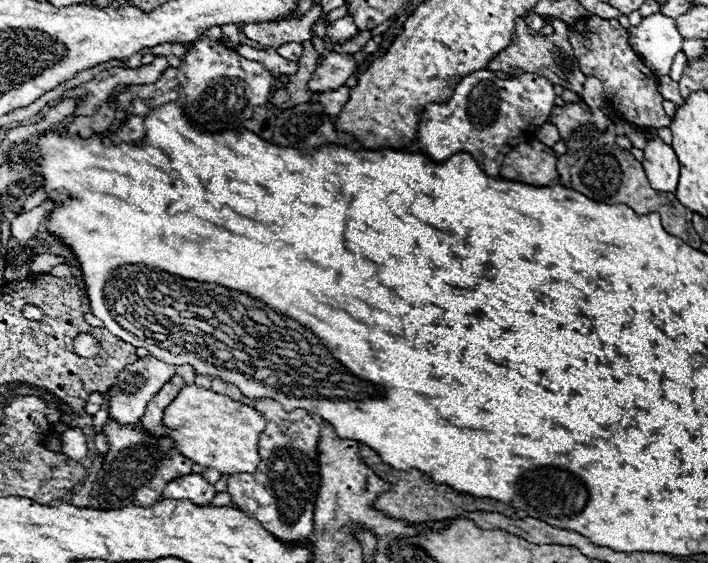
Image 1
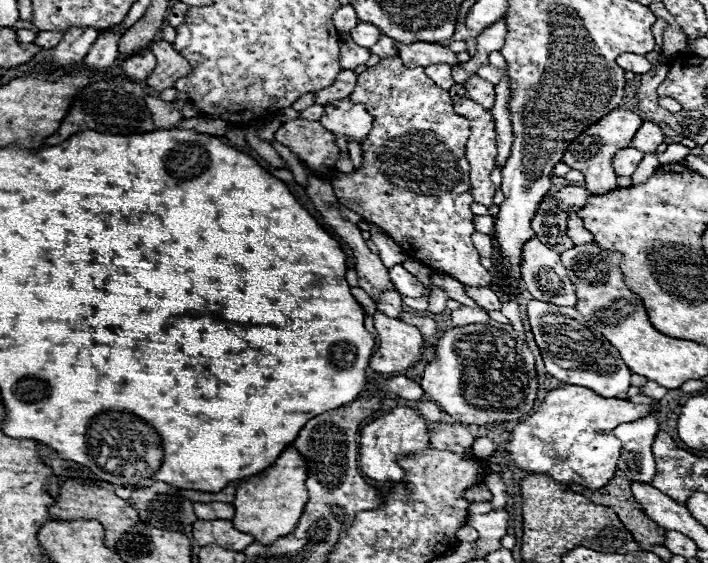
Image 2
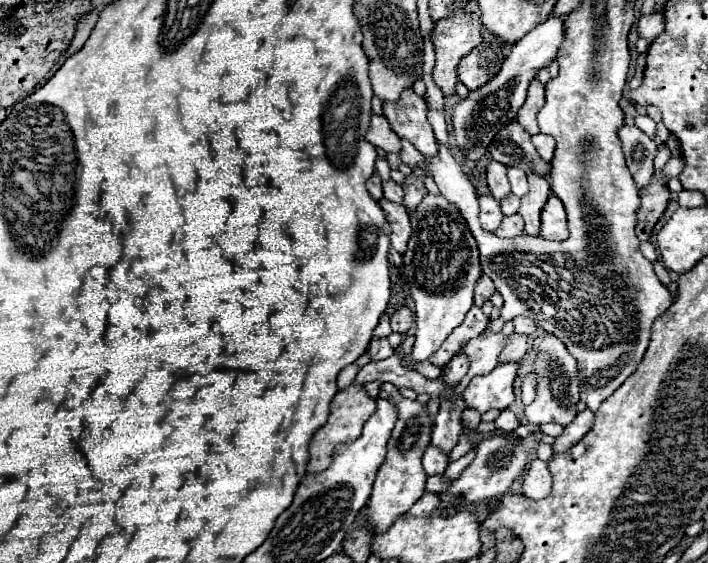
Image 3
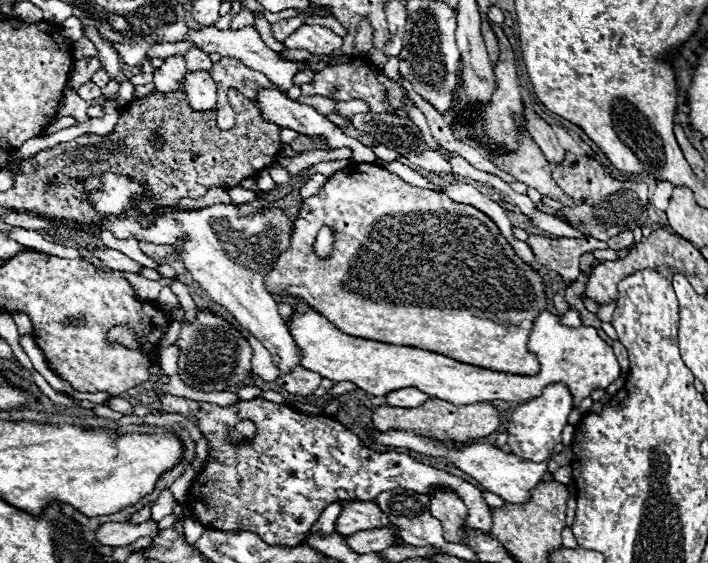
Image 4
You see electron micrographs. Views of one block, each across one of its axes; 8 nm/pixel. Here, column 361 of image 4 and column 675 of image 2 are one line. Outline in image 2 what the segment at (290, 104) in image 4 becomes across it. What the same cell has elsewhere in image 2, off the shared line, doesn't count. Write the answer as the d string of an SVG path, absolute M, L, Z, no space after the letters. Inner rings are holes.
M680 143L668 145L666 152L657 154L660 164L679 163L682 158L686 158L690 150Z

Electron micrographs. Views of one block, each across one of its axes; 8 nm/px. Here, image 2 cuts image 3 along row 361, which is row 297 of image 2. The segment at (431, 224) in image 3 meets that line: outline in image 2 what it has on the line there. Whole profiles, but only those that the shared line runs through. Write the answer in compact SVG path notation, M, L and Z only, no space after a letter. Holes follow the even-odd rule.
M396 264L396 266L388 268L388 272L390 272L390 278L392 278L392 282L394 282L396 292L400 292L402 296L410 296L410 298L422 298L422 296L424 296L426 288L424 288L422 282L420 282L416 276L412 276L406 268L402 268L400 264Z

